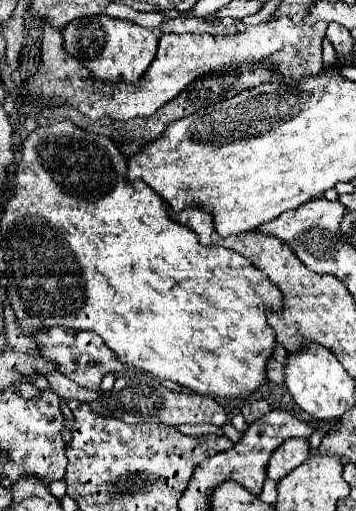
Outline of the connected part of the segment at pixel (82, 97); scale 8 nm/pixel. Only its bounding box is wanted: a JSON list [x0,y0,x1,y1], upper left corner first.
[18,17,326,121]

